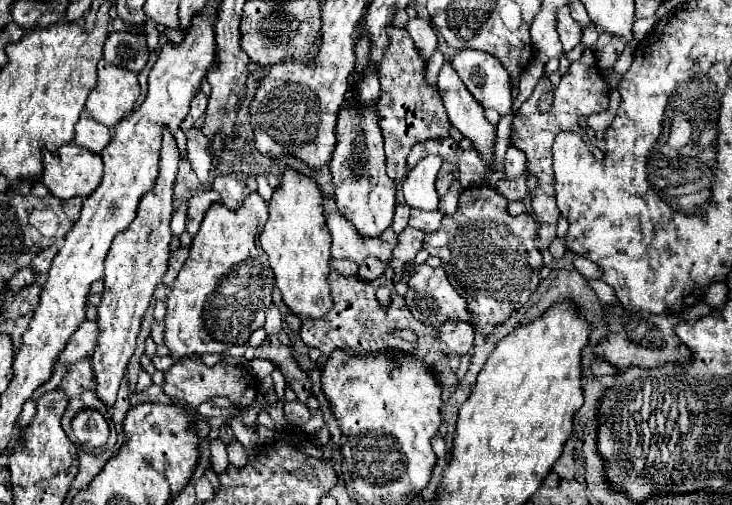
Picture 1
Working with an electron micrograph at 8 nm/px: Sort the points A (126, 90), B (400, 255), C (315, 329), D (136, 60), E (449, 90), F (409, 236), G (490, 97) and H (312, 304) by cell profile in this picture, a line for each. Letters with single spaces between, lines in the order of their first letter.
A
B F
C
D
E
G
H

